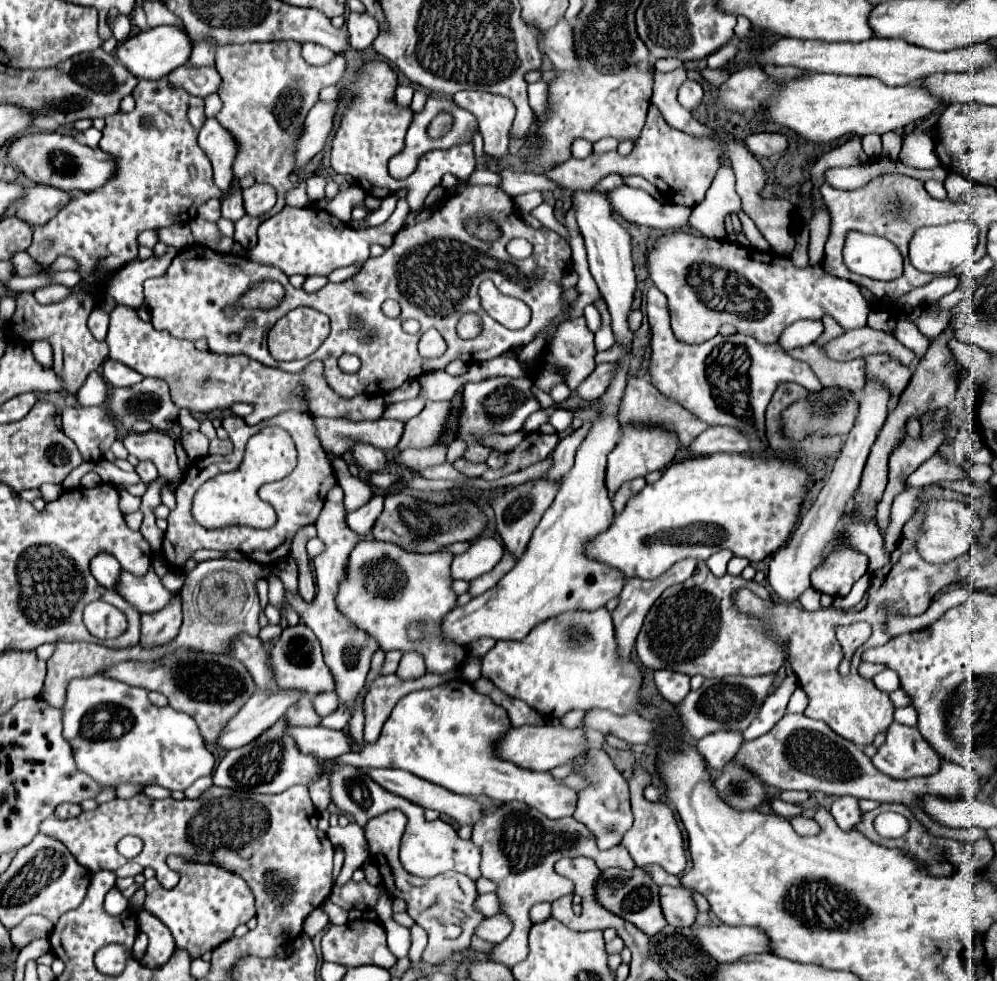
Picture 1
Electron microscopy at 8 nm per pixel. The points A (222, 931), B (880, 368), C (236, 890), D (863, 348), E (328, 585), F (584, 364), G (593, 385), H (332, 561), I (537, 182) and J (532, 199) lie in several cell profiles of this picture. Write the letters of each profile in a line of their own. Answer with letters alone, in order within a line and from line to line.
A C
B
D
E H
F
G
I
J

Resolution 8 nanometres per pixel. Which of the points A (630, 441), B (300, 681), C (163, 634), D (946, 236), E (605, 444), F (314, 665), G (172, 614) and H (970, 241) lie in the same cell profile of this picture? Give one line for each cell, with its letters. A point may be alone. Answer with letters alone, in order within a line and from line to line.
A
B F
C G
D H
E

